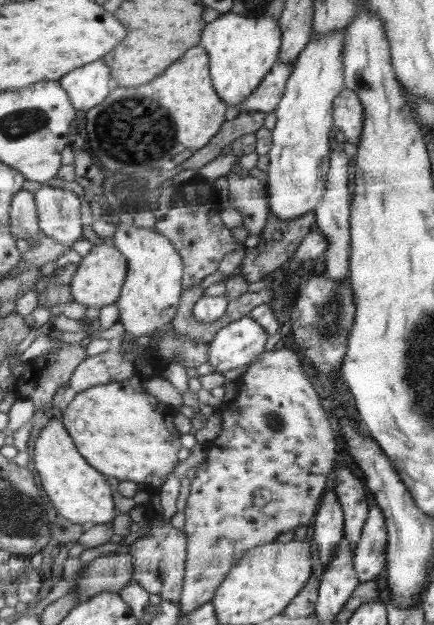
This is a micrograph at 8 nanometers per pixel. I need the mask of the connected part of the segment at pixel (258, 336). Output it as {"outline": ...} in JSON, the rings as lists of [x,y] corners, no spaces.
{"outline":[[[251,317],[223,327],[210,342],[209,365],[224,374],[230,369],[243,367],[263,354],[269,334]]]}

